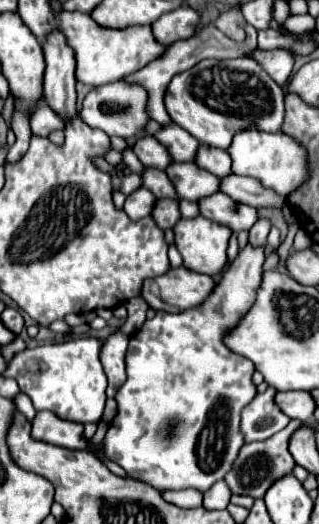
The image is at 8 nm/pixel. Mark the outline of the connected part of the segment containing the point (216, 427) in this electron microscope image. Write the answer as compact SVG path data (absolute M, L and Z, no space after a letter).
M247 244L201 306L179 314L157 312L153 320L147 320L141 330L131 334L127 380L117 390L115 400L119 410L103 440L107 458L123 466L127 476L143 480L159 490L195 488L205 492L231 470L241 446L245 444L239 430L239 414L257 396L257 386L253 384L253 362L231 352L225 346L225 336L253 306L263 280L263 262L263 248L251 248Z

